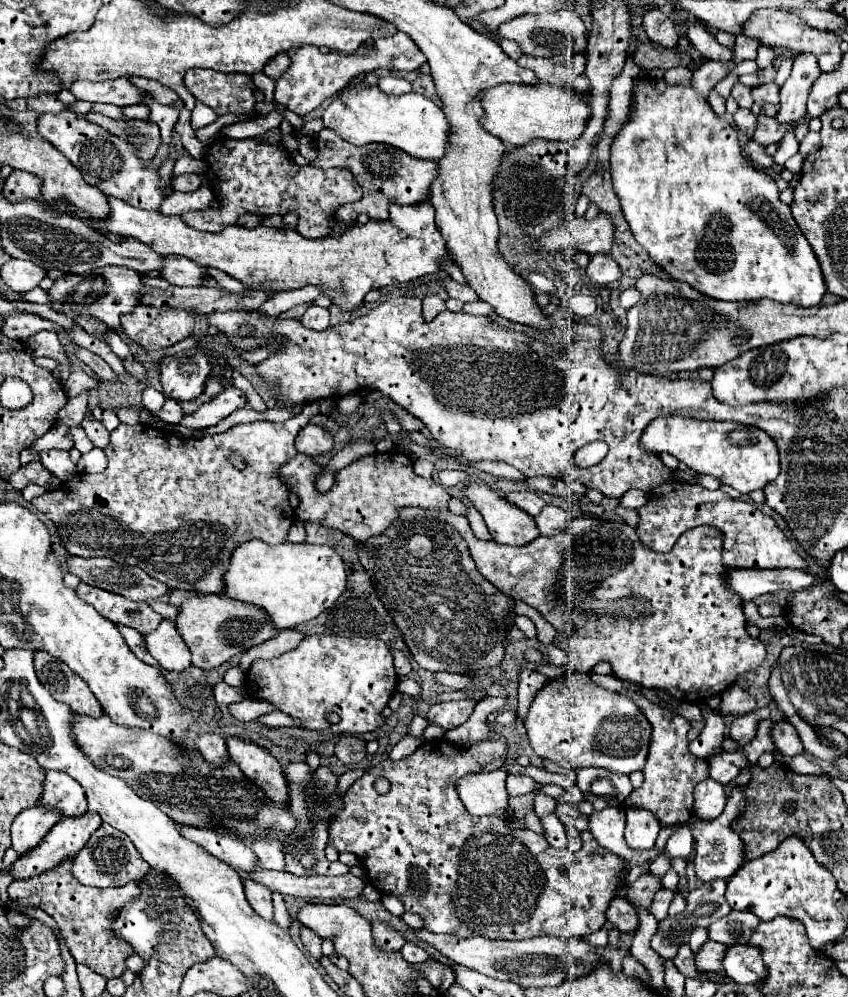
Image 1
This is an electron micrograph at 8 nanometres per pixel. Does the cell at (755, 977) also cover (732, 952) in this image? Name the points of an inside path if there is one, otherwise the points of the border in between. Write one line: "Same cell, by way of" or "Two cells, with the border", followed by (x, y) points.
Same cell, by way of (743, 974)

